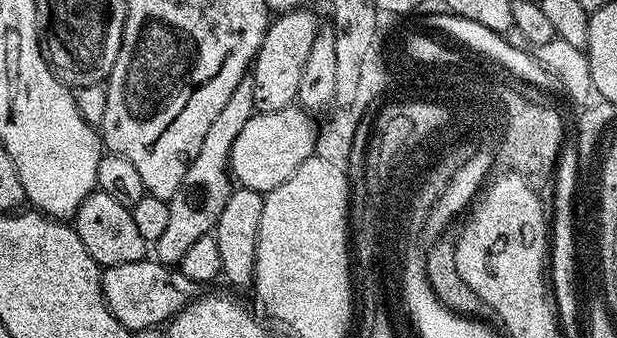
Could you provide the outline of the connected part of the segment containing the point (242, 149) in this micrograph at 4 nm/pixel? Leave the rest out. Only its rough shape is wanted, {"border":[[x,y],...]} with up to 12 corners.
{"border":[[298,104],[254,114],[231,149],[240,187],[285,184],[317,150]]}

